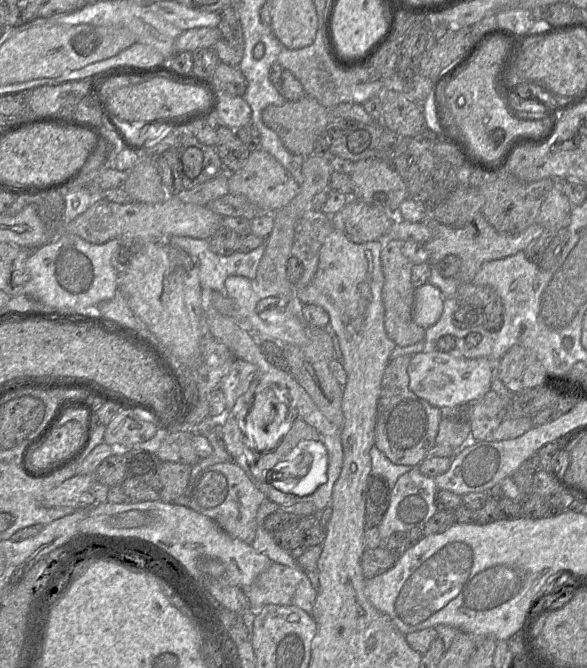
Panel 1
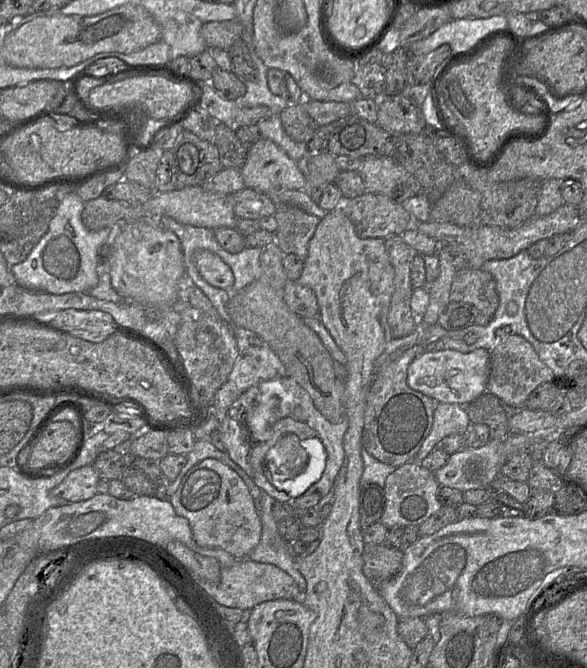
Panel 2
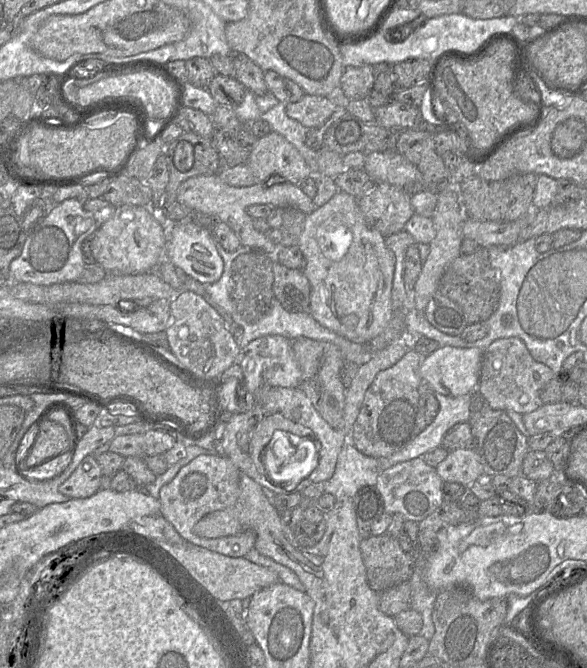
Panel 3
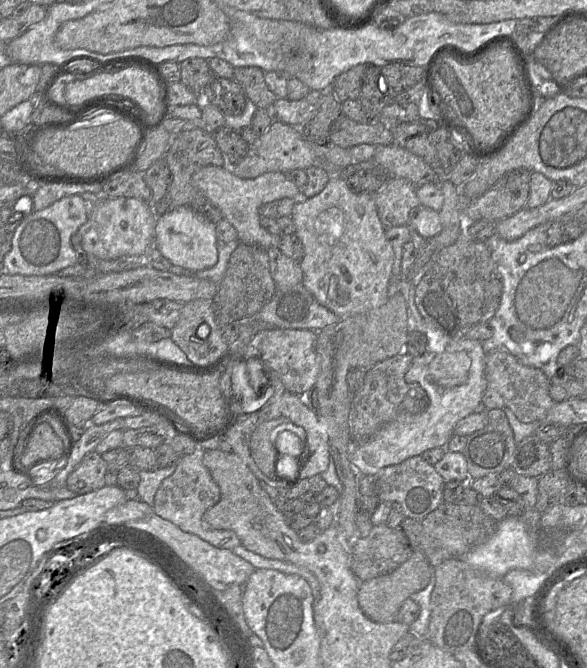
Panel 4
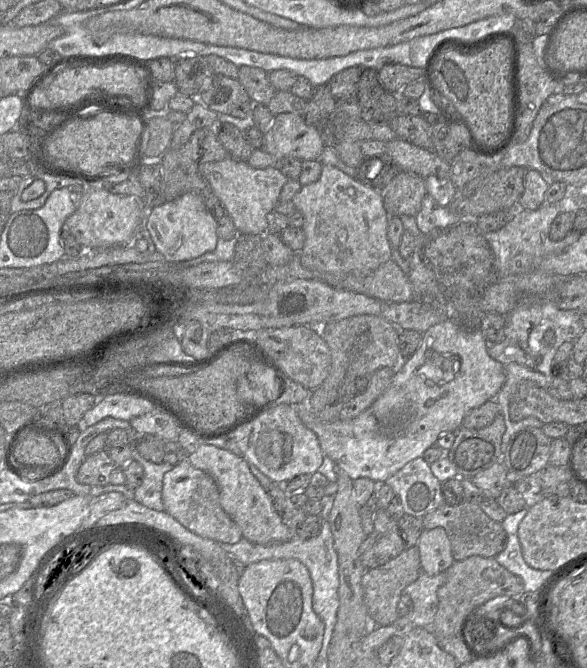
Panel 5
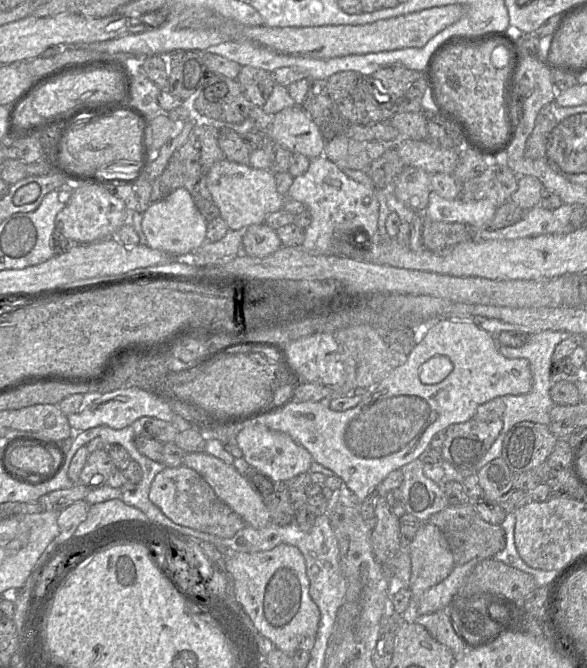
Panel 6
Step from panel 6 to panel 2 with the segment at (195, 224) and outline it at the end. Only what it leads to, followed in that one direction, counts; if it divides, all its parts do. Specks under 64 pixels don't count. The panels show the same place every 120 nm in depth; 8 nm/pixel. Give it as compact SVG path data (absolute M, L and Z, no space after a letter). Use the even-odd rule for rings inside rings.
M195 252L195 266L200 275L212 286L233 291L234 275L231 268L213 252Z

